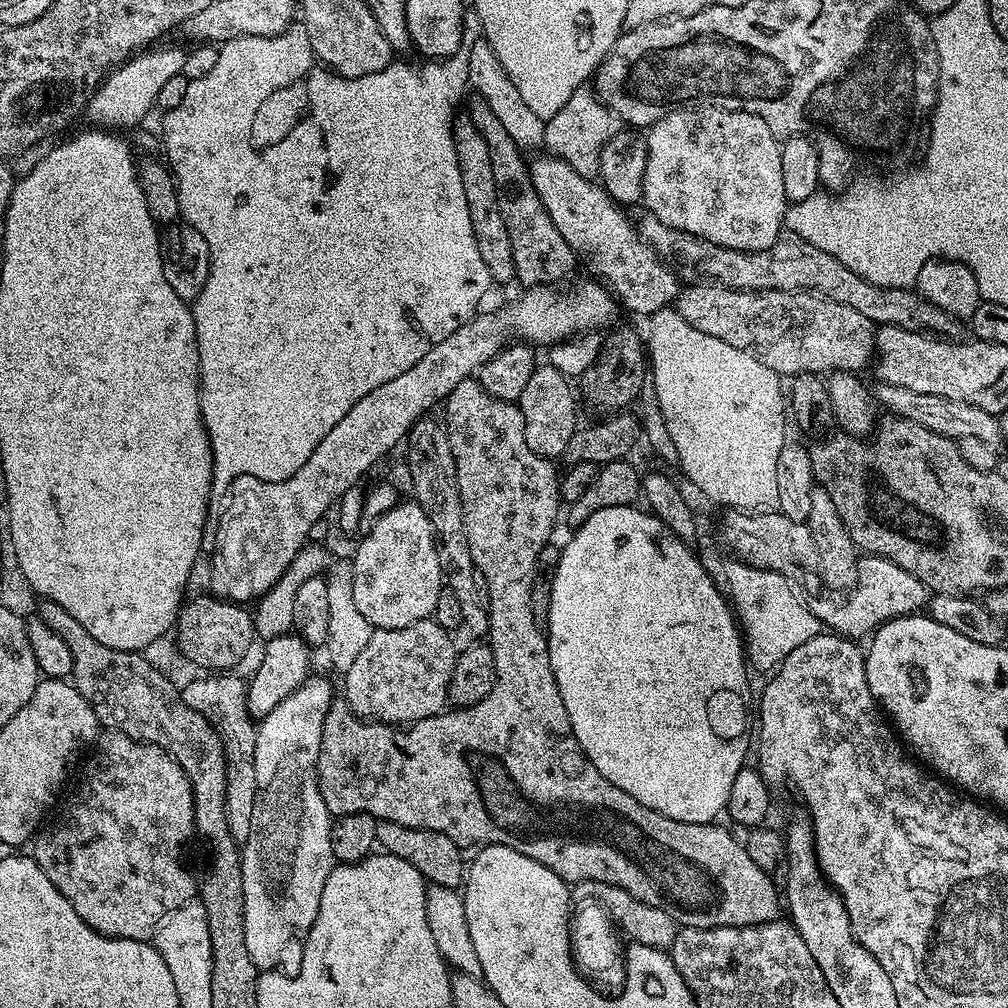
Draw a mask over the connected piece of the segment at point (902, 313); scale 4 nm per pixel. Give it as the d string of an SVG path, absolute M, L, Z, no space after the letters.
M647 210L641 211L634 223L640 236L652 245L665 264L671 266L677 277L689 285L716 284L720 288L733 288L743 292L761 292L762 290L782 290L783 292L815 292L834 302L842 302L850 306L850 310L858 310L858 314L866 314L873 325L893 324L902 330L921 332L923 336L934 336L942 340L959 341L965 325L956 317L946 314L946 310L938 310L934 302L926 302L919 292L911 288L883 288L874 286L874 282L866 282L854 270L846 270L838 258L826 254L826 250L818 250L818 246L810 246L810 242L795 238L781 238L774 246L757 252L743 252L726 246L718 246L706 238L698 238L694 234L686 234L682 230L674 230Z

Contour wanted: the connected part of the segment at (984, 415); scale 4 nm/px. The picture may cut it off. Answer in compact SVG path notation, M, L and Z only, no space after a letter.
M883 382L875 385L874 395L885 413L901 416L910 422L918 422L918 426L926 426L926 430L934 430L934 434L949 436L954 441L977 437L993 446L1001 443L997 413L978 410L978 406L970 406L966 402L954 402L954 398L938 398L938 394L918 394L914 390L906 390L906 386Z

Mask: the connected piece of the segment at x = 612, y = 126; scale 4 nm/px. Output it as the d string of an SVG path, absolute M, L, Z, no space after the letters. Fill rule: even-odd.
M585 86L574 90L574 94L570 94L570 102L566 102L566 106L562 106L562 110L558 110L558 114L554 114L554 118L544 121L544 128L543 147L551 155L574 166L574 170L578 170L578 174L596 178L600 174L600 151L606 146L606 142L610 142L610 138L614 138L616 132L621 131L622 124L616 113L604 104L595 91L591 87Z

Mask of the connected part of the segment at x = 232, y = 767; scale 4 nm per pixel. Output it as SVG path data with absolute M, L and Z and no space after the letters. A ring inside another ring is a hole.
M204 674L201 680L192 680L183 685L182 695L190 710L198 710L216 728L224 747L226 758L226 818L230 834L239 845L250 838L250 818L254 818L254 742L257 721L247 708L248 684L245 677L236 674Z

